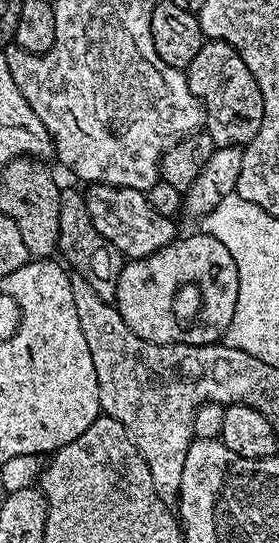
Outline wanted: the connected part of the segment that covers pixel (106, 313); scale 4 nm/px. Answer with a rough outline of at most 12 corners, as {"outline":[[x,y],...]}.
{"outline":[[70,279],[100,411],[150,477],[178,483],[197,406],[193,348],[137,336]]}

